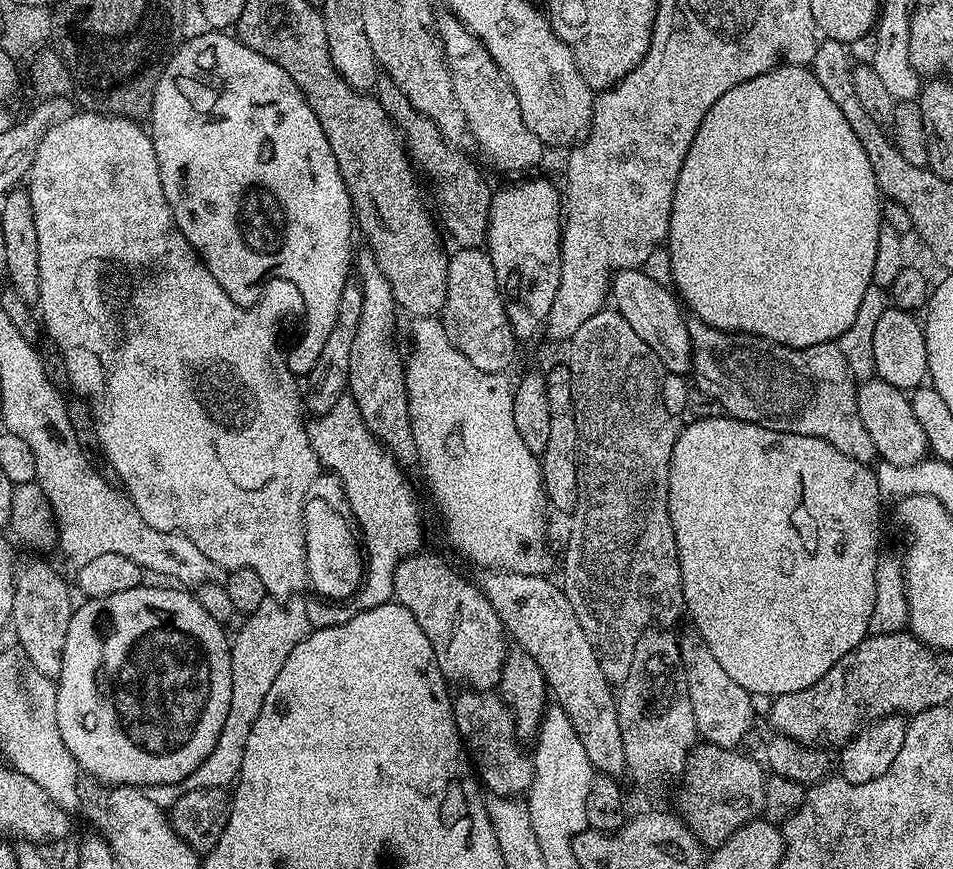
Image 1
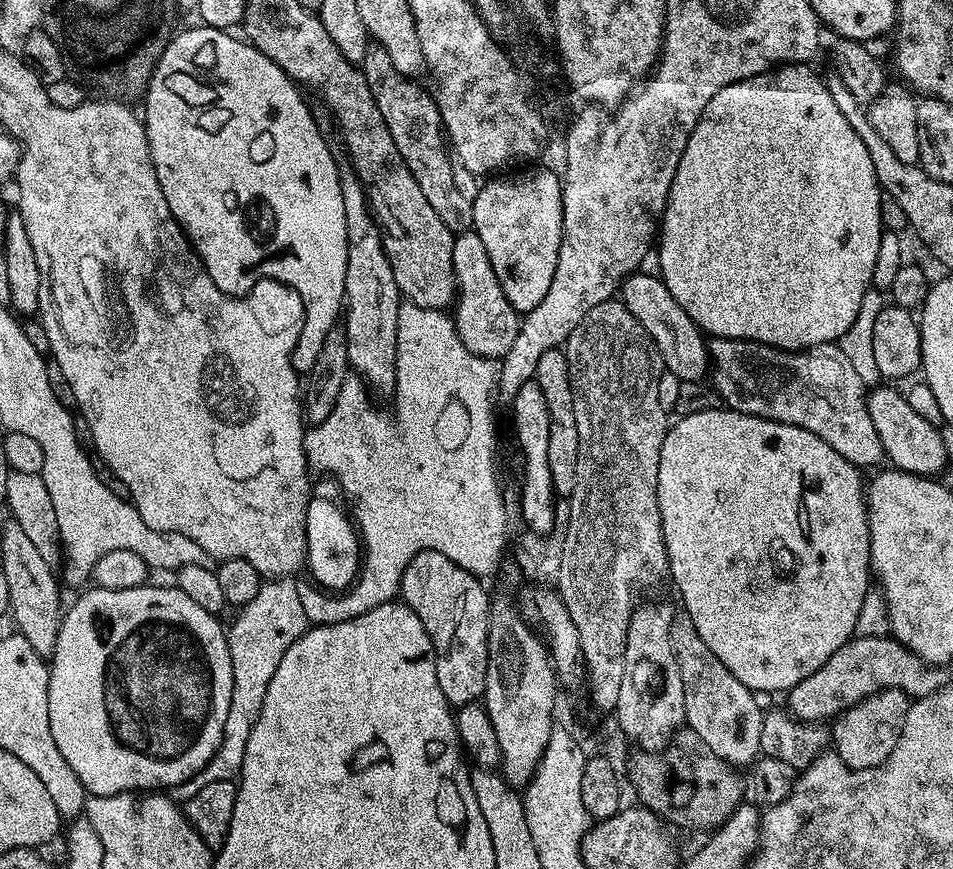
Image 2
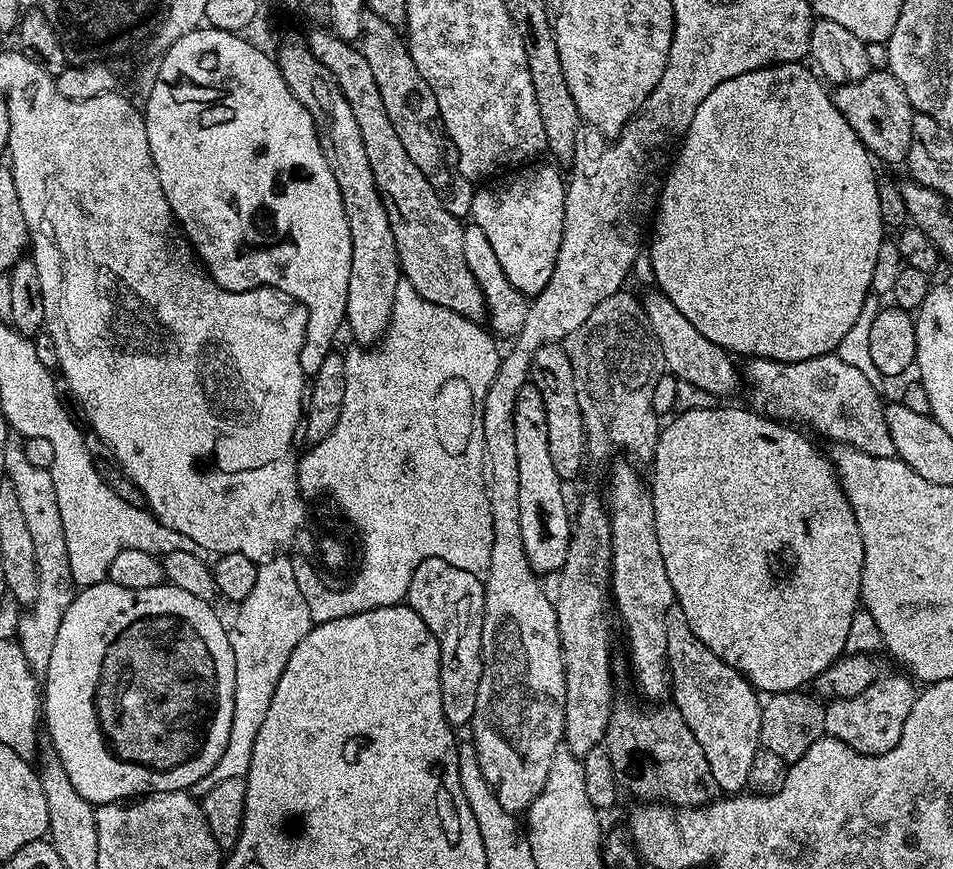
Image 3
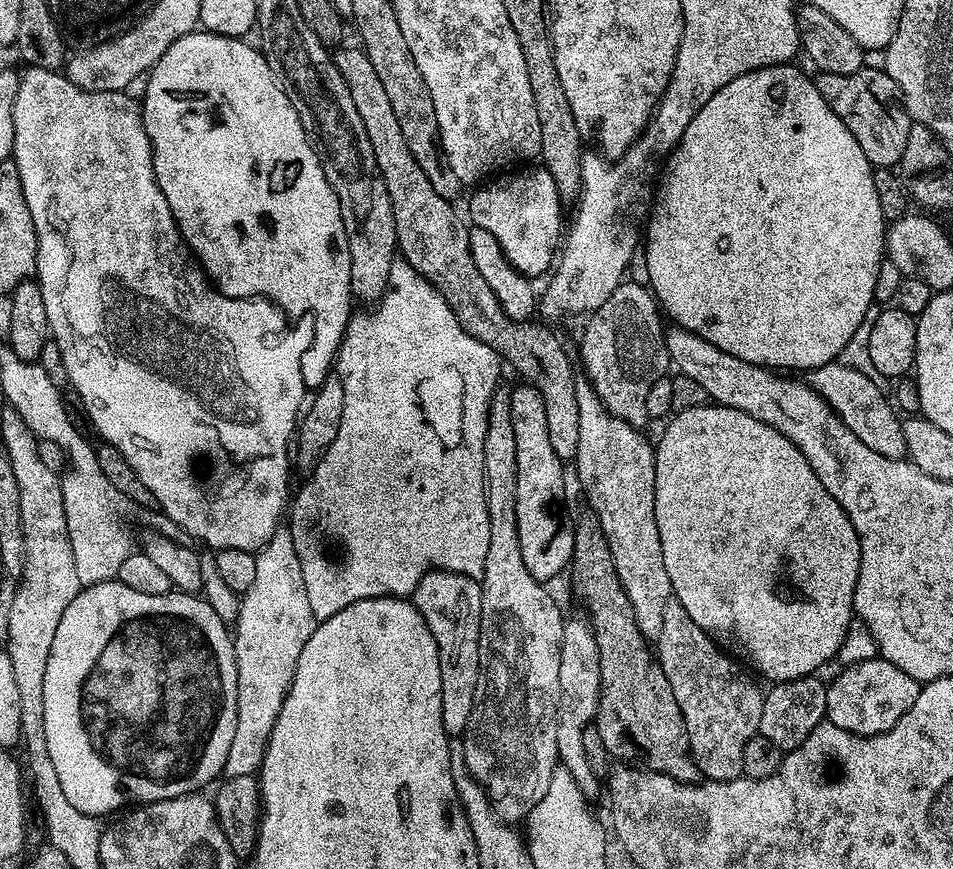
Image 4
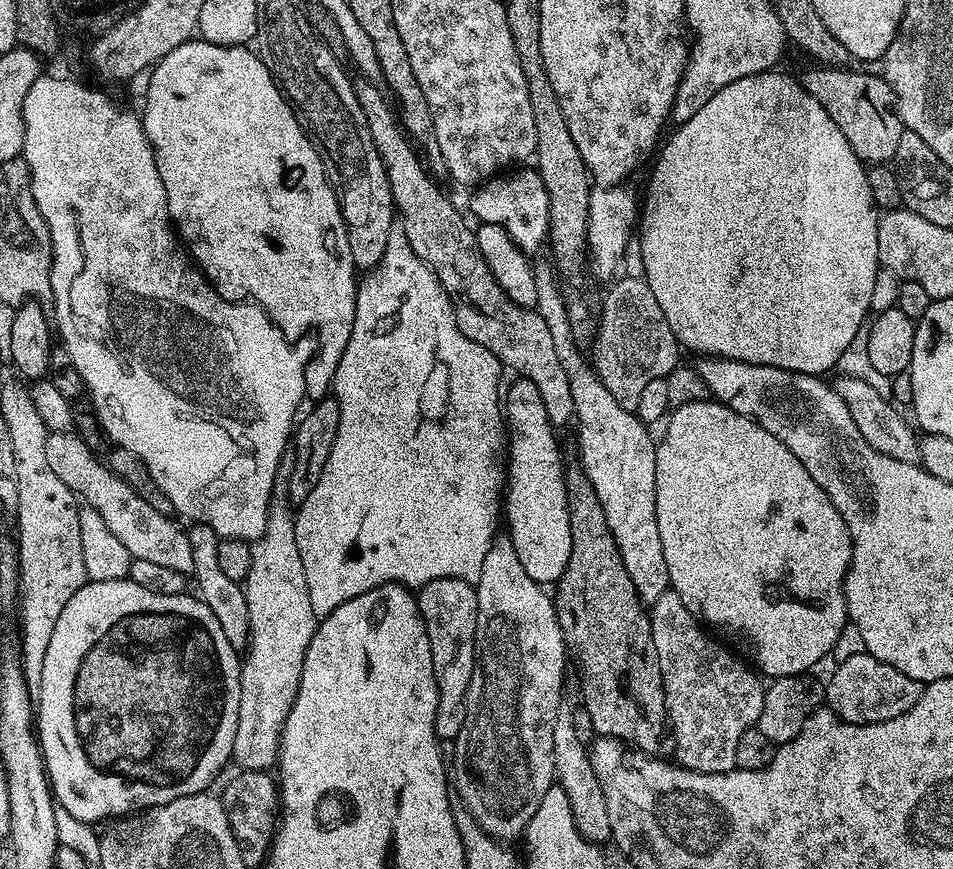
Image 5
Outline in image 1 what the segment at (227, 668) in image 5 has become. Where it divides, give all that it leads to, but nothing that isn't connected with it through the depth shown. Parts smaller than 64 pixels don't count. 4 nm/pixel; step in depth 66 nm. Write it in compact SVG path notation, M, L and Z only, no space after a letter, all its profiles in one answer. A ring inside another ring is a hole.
M141 586L134 590L122 590L122 594L106 594L106 598L94 598L93 600L85 599L84 605L77 607L73 611L70 618L69 630L66 633L66 644L64 653L62 654L61 672L55 681L57 694L57 724L58 730L61 732L61 739L66 744L66 749L74 756L79 766L89 777L95 778L101 784L109 786L119 786L121 784L129 784L131 788L146 789L155 784L173 784L174 782L182 782L190 774L194 774L194 770L198 770L198 766L202 766L202 762L210 754L210 750L214 750L214 746L218 742L218 738L222 734L222 726L226 722L226 714L230 710L230 686L232 685L232 650L230 647L230 636L226 631L225 625L218 623L214 618L210 618L210 614L206 614L206 610L202 610L200 603L196 601L195 595L191 591L181 590L176 586L168 586L172 588L148 588L149 586Z

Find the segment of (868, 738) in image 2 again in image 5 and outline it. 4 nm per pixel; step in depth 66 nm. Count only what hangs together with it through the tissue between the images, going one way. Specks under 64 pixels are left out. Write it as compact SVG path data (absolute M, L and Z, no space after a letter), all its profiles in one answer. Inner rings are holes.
M869 652L854 654L837 663L832 677L824 685L824 699L841 720L851 724L877 724L890 718L898 718L918 702L922 691L921 681L906 678L902 670L894 670L886 662L878 662Z

